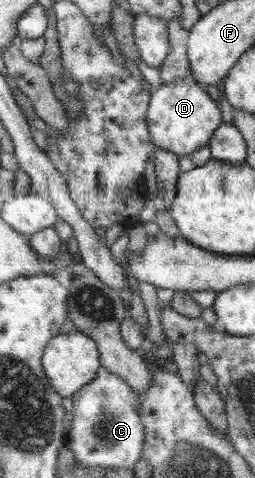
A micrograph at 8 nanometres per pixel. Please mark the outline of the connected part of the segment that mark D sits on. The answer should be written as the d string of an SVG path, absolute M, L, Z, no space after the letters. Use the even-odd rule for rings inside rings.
M187 76L168 85L161 84L152 93L148 127L158 149L185 156L193 154L202 146L208 146L214 132L229 118L227 105L218 107L215 91L204 90L192 76Z

